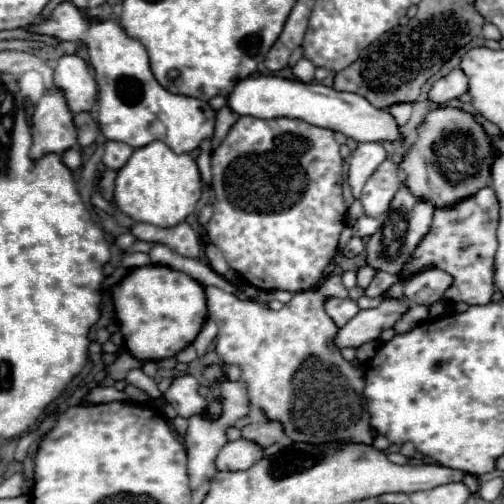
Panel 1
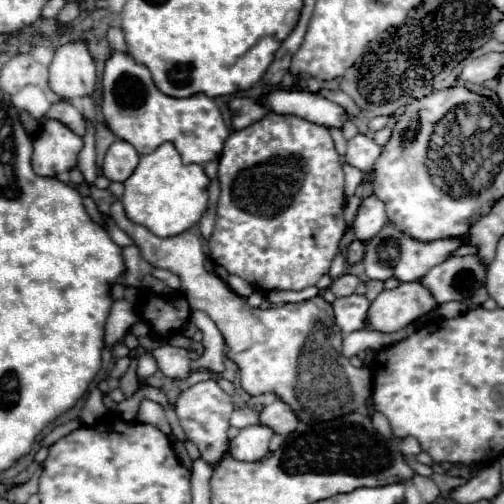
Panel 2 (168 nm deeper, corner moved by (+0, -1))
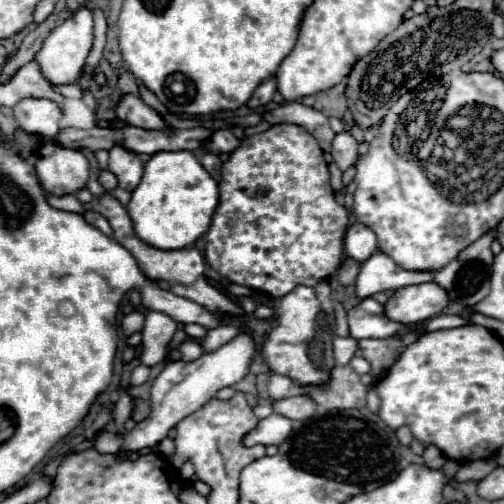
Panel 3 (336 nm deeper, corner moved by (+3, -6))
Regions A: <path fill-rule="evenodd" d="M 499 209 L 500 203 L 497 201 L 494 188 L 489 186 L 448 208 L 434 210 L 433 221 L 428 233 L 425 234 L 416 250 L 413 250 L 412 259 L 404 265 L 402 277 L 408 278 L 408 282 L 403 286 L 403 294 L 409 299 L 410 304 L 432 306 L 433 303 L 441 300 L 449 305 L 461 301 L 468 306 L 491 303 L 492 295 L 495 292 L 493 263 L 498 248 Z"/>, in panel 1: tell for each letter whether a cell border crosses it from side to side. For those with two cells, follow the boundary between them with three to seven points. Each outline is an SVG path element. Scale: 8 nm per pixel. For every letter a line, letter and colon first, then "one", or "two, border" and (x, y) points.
A: two, border (407, 277), (423, 269), (441, 268), (452, 278), (452, 283), (443, 293), (443, 299)

